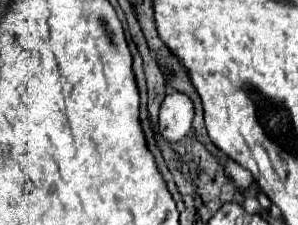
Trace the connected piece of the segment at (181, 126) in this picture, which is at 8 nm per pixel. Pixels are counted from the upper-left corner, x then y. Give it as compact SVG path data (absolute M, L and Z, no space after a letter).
M170 92L160 106L160 134L168 142L178 142L192 128L192 118L192 100L182 92Z

